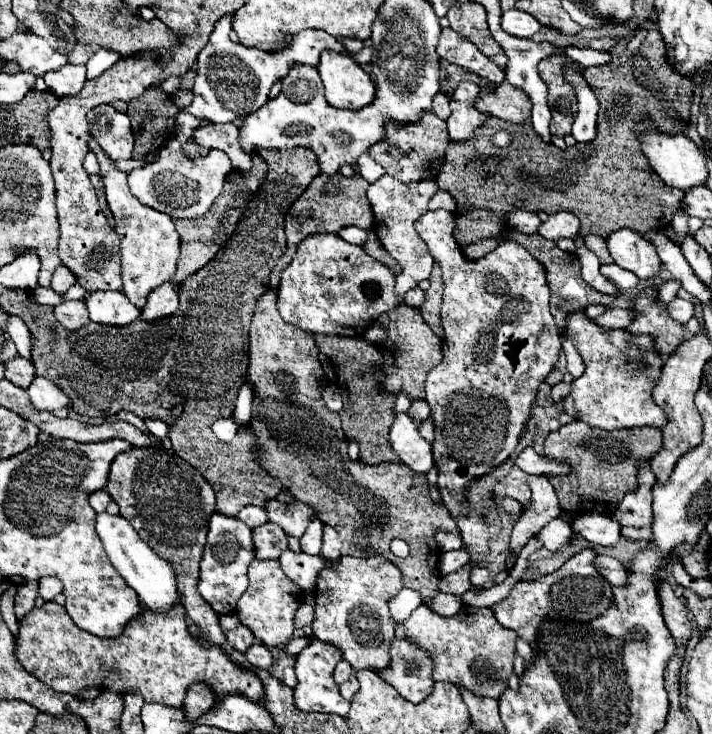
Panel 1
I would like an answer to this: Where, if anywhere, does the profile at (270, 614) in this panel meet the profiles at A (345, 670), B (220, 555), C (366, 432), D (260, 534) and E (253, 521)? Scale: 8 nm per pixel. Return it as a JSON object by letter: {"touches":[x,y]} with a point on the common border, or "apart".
{"A":"apart","B":{"touches":[248,584]},"C":"apart","D":{"touches":[266,558]},"E":"apart"}

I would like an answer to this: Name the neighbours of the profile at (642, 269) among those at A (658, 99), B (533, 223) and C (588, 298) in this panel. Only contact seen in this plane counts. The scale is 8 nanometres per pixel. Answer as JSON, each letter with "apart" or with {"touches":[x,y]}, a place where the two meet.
{"A":{"touches":[627,228]},"B":"apart","C":"apart"}

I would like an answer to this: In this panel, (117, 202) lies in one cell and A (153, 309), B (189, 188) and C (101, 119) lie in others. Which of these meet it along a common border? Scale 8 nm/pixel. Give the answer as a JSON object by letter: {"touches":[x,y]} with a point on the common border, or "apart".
{"A":{"touches":[151,291]},"B":{"touches":[142,202]},"C":{"touches":[101,147]}}

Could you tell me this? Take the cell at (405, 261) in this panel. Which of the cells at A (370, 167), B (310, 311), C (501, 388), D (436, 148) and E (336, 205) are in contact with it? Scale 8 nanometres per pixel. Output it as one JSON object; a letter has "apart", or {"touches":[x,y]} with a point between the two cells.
{"A":{"touches":[377,179]},"B":{"touches":[395,290]},"C":{"touches":[422,238]},"D":{"touches":[408,182]},"E":{"touches":[369,205]}}

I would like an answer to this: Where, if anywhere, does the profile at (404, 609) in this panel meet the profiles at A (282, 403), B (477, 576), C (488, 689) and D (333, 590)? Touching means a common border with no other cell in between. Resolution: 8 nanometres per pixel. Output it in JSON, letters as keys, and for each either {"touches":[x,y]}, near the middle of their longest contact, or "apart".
{"A":{"touches":[415,590]},"B":"apart","C":{"touches":[412,612]},"D":{"touches":[388,606]}}

